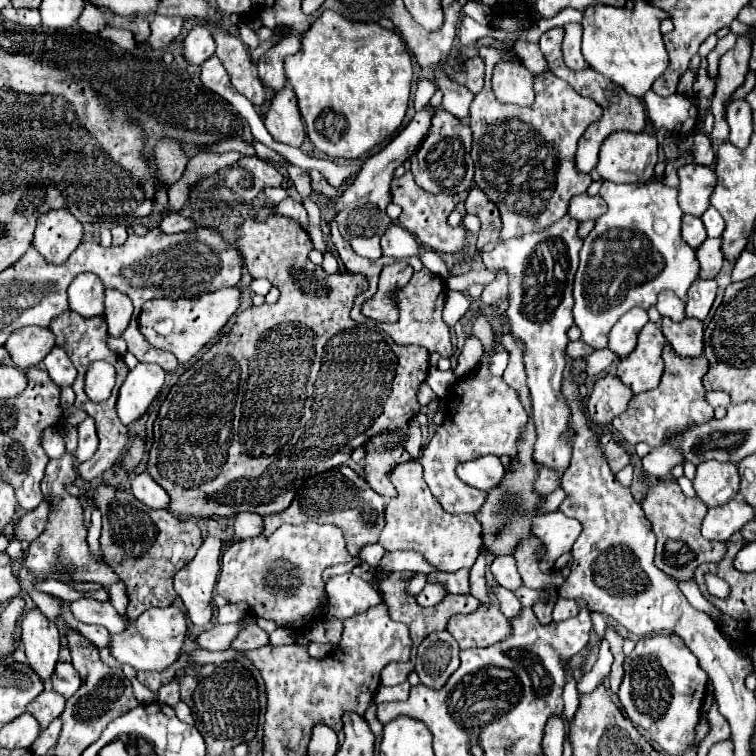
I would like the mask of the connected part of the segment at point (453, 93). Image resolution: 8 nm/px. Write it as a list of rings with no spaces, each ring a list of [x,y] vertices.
[[[436,71],[434,77],[436,77],[438,87],[440,87],[442,93],[444,93],[442,107],[444,107],[448,113],[452,113],[454,117],[466,119],[468,113],[470,113],[470,103],[474,101],[474,95],[472,95],[468,89],[464,89],[464,85],[448,79],[442,71]]]

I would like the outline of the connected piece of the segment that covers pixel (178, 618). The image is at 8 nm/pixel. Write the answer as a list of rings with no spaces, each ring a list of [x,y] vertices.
[[[178,605],[148,609],[136,621],[132,621],[130,629],[126,629],[120,635],[112,635],[110,649],[120,663],[128,663],[138,671],[164,671],[178,661],[186,633],[186,615]]]

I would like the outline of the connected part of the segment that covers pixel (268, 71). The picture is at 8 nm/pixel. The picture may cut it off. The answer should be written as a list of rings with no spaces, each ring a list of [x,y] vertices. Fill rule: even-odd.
[[[288,35],[282,43],[274,45],[268,49],[260,61],[258,61],[258,75],[260,81],[272,89],[280,91],[286,85],[286,75],[284,75],[284,59],[288,55],[296,55],[300,51],[300,39],[296,35]]]

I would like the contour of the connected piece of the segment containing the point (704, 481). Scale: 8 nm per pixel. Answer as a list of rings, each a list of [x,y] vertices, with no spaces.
[[[708,461],[696,467],[694,491],[708,507],[720,507],[738,493],[740,475],[732,463]]]

